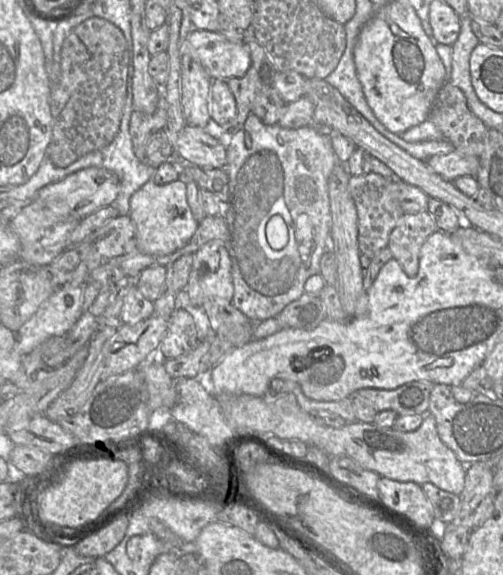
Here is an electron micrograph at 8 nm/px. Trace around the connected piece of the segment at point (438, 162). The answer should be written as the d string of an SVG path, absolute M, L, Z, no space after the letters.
M459 151L434 156L425 162L445 180L452 182L463 176L475 177L480 166L478 157L463 154Z

